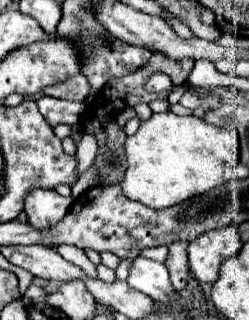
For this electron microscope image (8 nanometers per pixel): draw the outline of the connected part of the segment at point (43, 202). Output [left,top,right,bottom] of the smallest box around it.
[25,190,73,230]

